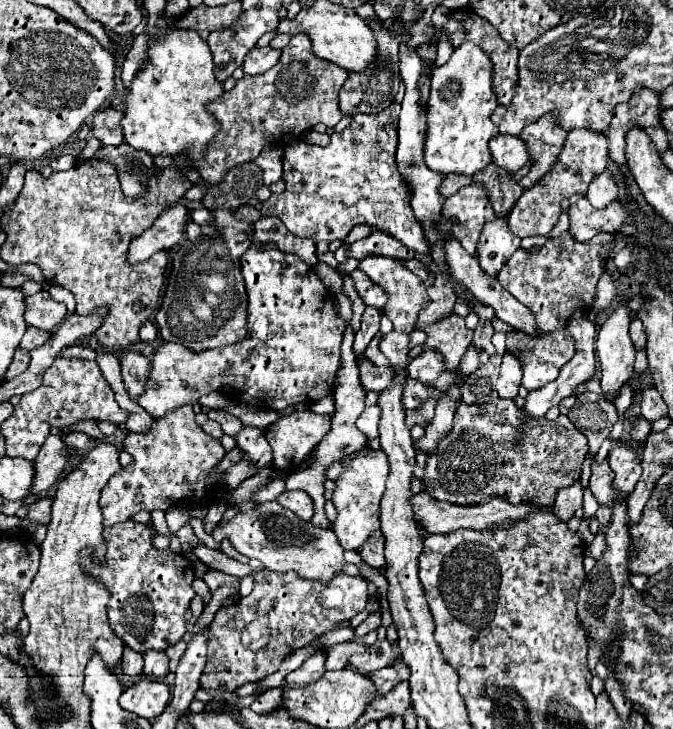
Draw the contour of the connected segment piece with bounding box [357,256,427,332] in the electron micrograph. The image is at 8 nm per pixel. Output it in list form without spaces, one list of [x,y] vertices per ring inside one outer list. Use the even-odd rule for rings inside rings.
[[[369,256],[369,258],[359,260],[357,268],[363,270],[363,274],[371,278],[371,282],[375,282],[379,288],[385,290],[387,306],[383,306],[383,314],[393,322],[393,328],[397,332],[411,332],[419,328],[417,316],[419,316],[419,310],[427,304],[427,292],[425,292],[423,282],[403,266],[403,260],[387,258],[387,256]]]

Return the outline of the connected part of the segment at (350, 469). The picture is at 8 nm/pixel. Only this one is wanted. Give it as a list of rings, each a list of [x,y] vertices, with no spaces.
[[[369,446],[343,458],[341,464],[343,472],[335,480],[335,490],[333,490],[333,504],[337,508],[333,530],[345,550],[359,550],[359,546],[367,542],[367,538],[375,530],[379,530],[379,502],[385,492],[389,464],[383,450],[373,450]]]

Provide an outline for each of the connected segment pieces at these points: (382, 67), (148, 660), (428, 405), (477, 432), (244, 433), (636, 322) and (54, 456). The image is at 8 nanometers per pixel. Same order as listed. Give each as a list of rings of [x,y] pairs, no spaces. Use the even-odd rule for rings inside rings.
[[[379,18],[367,22],[367,26],[373,28],[377,46],[379,46],[379,58],[375,62],[371,62],[371,66],[367,66],[367,70],[363,70],[363,74],[355,74],[349,72],[347,82],[343,84],[341,92],[339,92],[339,104],[341,104],[341,112],[345,116],[355,116],[355,114],[373,114],[379,112],[383,108],[387,108],[393,102],[393,96],[399,88],[401,76],[399,76],[399,36],[405,34],[405,28],[399,28],[395,32],[395,36],[391,36],[391,28],[383,26],[383,22]]]
[[[147,650],[147,654],[143,654],[143,658],[145,658],[143,676],[155,678],[155,680],[165,678],[165,674],[169,672],[169,660],[163,650]]]
[[[429,398],[429,400],[423,402],[419,408],[415,408],[415,410],[407,410],[407,414],[405,414],[405,422],[407,422],[407,426],[411,428],[411,426],[419,424],[419,426],[427,428],[427,422],[431,422],[431,418],[433,418],[435,404],[437,404],[437,400],[435,400],[435,398]]]
[[[501,398],[487,404],[459,404],[451,434],[427,456],[423,486],[431,498],[459,506],[475,506],[499,496],[515,504],[535,502],[539,508],[549,508],[557,490],[581,478],[585,452],[587,438],[563,414],[555,422],[532,420],[513,400]],[[519,432],[522,440],[517,446]]]
[[[243,426],[235,440],[237,446],[247,452],[247,456],[253,460],[257,468],[271,468],[271,446],[263,438],[263,432],[259,428]]]
[[[633,316],[633,320],[631,320],[629,336],[631,336],[631,340],[633,340],[637,351],[645,349],[647,338],[645,330],[643,330],[643,324],[641,324],[641,320],[637,316]]]
[[[49,436],[47,442],[41,446],[37,458],[33,460],[35,466],[35,482],[31,486],[31,494],[39,494],[51,488],[59,474],[63,472],[65,464],[69,462],[65,442],[59,436]]]

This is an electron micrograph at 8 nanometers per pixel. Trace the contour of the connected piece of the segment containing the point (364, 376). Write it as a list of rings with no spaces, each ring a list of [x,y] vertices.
[[[363,358],[359,362],[359,374],[361,374],[361,382],[367,390],[375,390],[375,392],[383,392],[395,378],[395,372],[391,368],[377,368],[373,366],[367,358]]]

